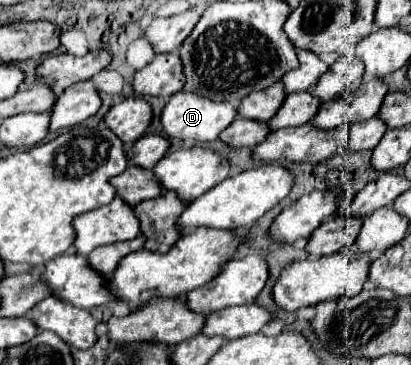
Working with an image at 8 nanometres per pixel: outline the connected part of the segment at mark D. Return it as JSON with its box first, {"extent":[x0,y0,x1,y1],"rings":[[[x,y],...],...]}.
{"extent":[161,93,237,143],"rings":[[[175,93],[167,105],[161,111],[161,127],[167,137],[181,139],[181,141],[197,141],[197,143],[209,143],[219,137],[219,133],[237,117],[237,109],[231,103],[213,103],[205,97],[193,95],[193,93]]]}

